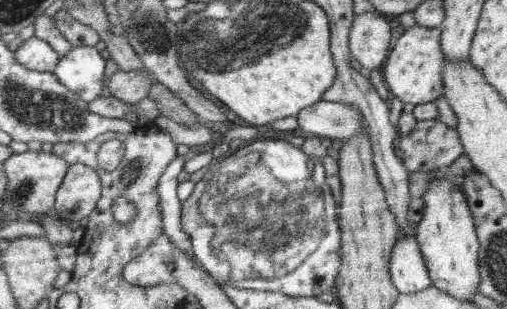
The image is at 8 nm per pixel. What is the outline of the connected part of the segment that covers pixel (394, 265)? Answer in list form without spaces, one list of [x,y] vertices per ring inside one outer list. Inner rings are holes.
[[[399,235],[390,250],[389,276],[398,293],[422,291],[431,285],[418,244],[412,236]]]

